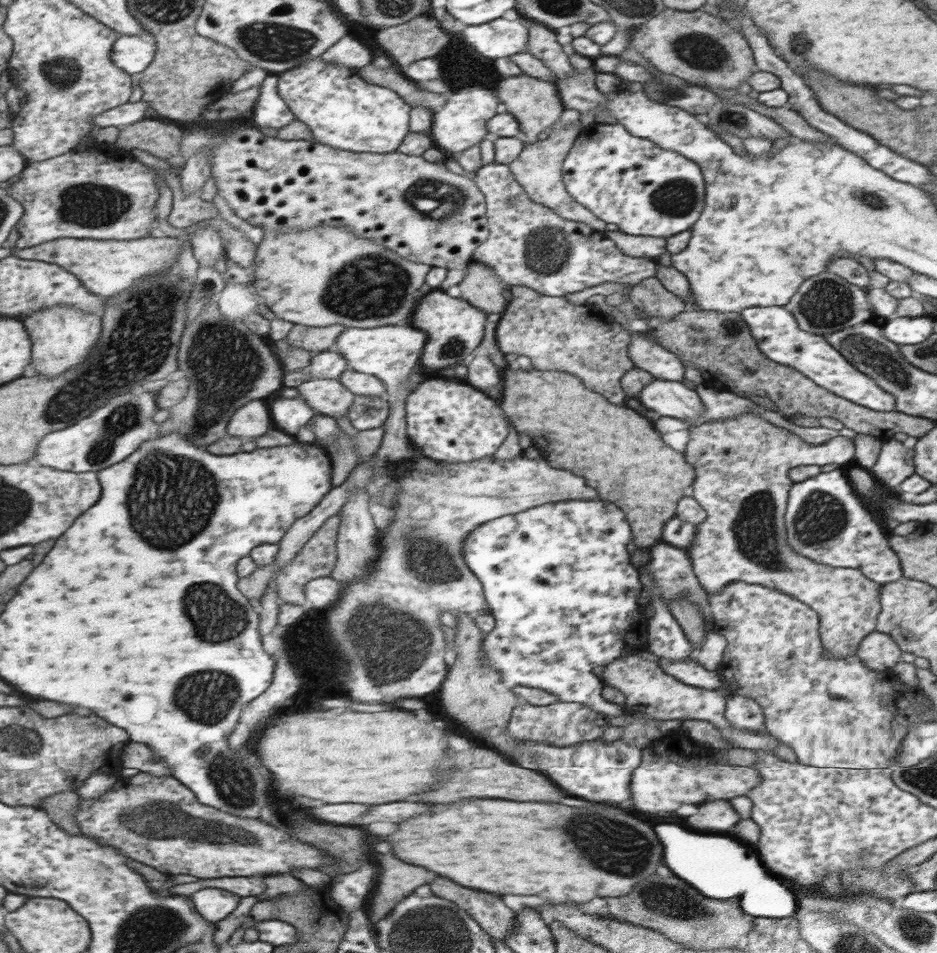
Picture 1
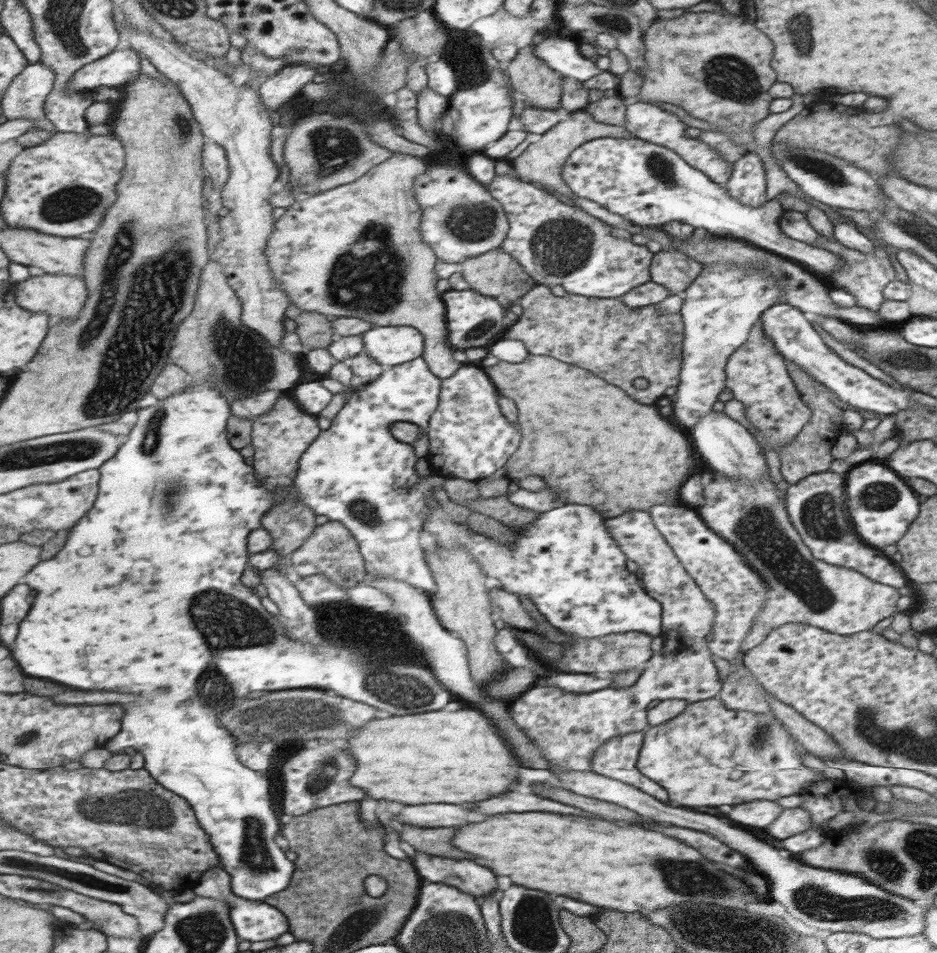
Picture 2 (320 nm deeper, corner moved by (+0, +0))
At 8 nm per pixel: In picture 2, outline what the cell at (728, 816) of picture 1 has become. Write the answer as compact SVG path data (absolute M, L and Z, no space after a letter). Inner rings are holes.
M759 800L755 804L739 804L739 806L735 806L731 812L725 814L725 818L729 818L735 824L741 824L741 826L763 828L763 826L771 824L781 814L781 810L783 810L781 806L775 802Z

